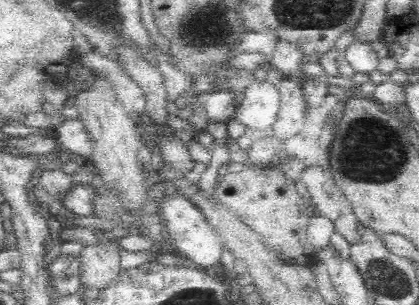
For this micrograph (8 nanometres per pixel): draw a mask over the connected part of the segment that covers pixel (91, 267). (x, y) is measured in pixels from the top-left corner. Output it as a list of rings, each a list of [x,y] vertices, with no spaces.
[[[106,240],[82,249],[82,289],[102,289],[122,269],[121,248]]]

